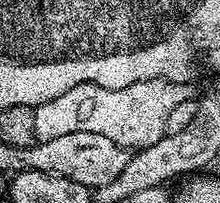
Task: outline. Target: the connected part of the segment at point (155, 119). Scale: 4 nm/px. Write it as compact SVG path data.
M139 81L130 87L107 89L97 85L79 85L58 99L35 106L34 131L39 140L58 139L58 135L70 135L73 131L94 131L94 135L106 135L123 149L139 151L158 143L166 133L166 119L178 103L186 103L197 96L197 86L173 81Z

